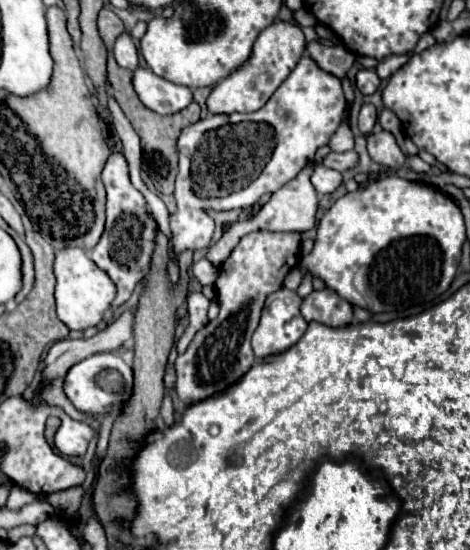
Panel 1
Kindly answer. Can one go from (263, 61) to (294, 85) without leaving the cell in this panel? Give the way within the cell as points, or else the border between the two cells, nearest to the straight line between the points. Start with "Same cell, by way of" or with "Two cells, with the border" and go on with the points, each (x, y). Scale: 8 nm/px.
Two cells, with the border (241, 113), (253, 113), (261, 109), (276, 92), (276, 89), (290, 76), (290, 73), (296, 68), (298, 61), (303, 57), (303, 54), (307, 53)

